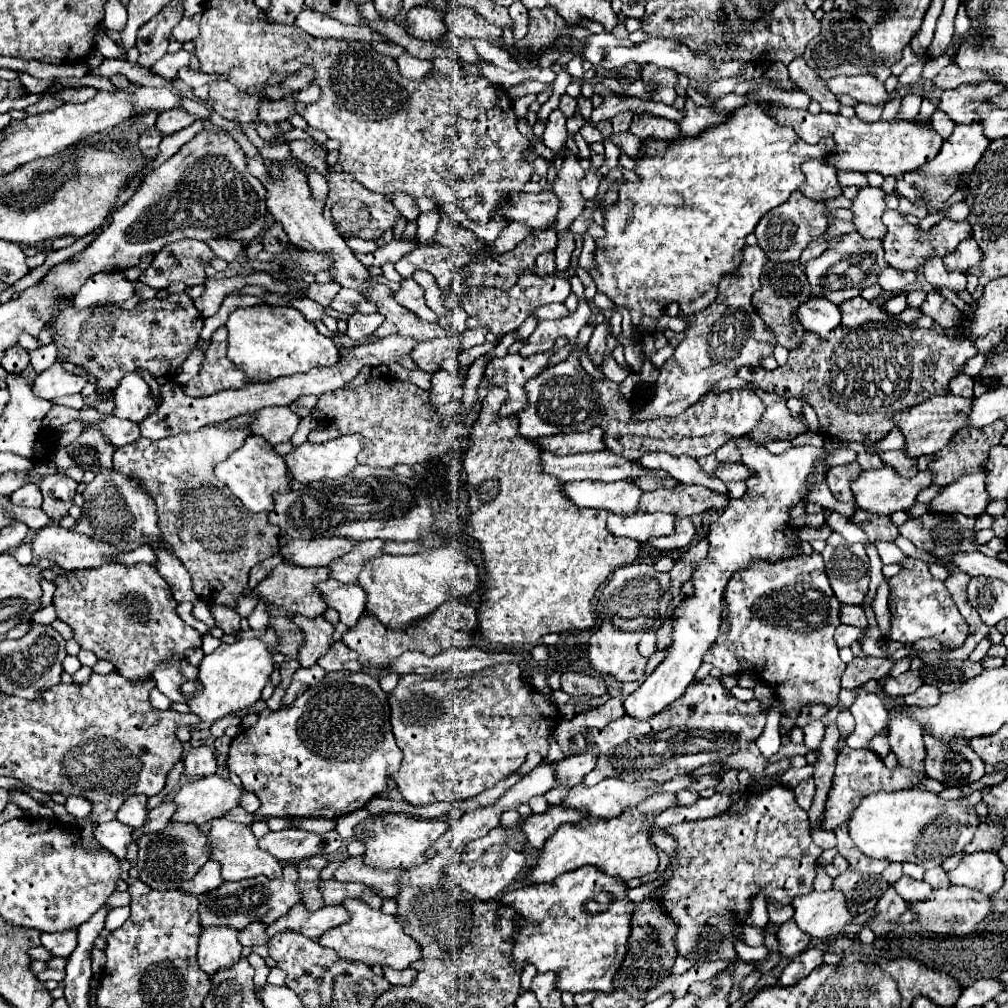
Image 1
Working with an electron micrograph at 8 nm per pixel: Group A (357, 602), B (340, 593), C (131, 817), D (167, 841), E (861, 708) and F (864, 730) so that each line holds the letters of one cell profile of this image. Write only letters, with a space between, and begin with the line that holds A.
A B
C
D
E F

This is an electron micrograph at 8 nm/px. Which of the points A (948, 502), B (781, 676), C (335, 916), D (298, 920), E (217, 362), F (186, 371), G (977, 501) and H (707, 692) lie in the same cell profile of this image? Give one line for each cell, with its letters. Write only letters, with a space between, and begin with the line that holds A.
A G
B
C D
E
F
H

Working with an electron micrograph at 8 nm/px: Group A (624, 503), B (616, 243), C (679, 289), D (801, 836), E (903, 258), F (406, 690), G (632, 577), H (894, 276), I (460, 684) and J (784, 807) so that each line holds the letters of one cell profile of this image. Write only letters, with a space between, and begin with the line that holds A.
A
B C
D J
E
F I
G
H

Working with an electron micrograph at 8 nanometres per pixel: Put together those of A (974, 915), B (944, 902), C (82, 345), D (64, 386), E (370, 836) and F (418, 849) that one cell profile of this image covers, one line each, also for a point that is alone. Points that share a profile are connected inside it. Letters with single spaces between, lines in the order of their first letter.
A B
C
D
E F

